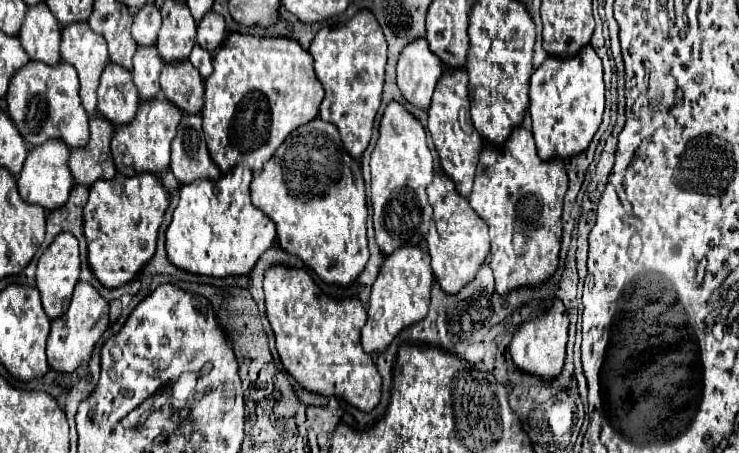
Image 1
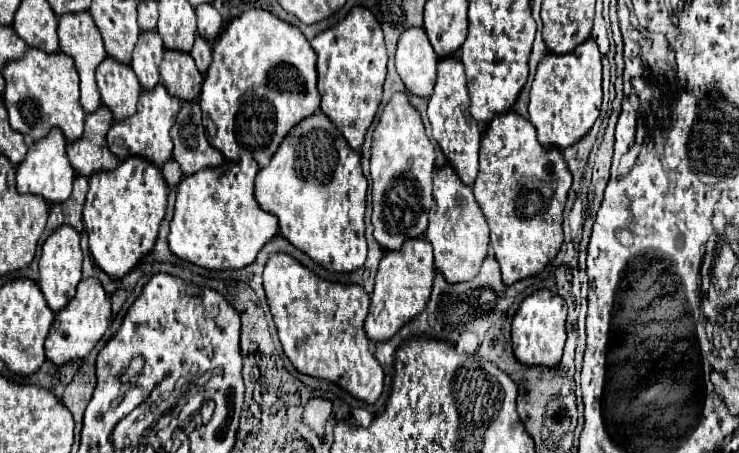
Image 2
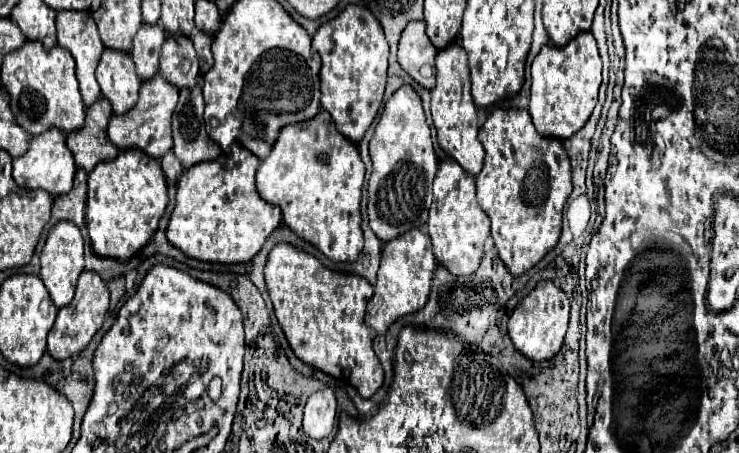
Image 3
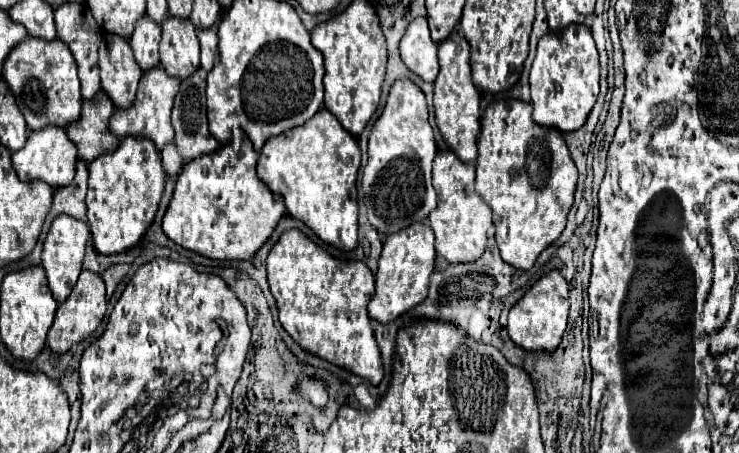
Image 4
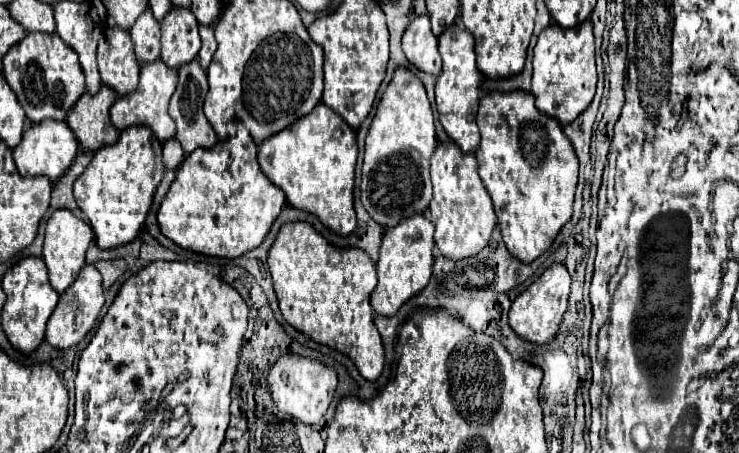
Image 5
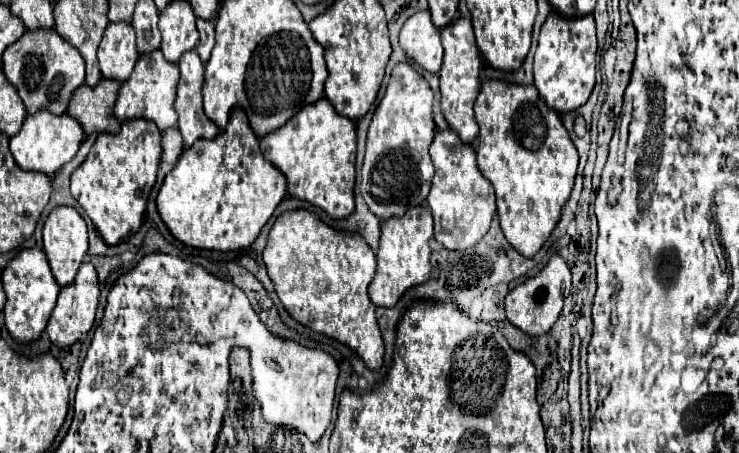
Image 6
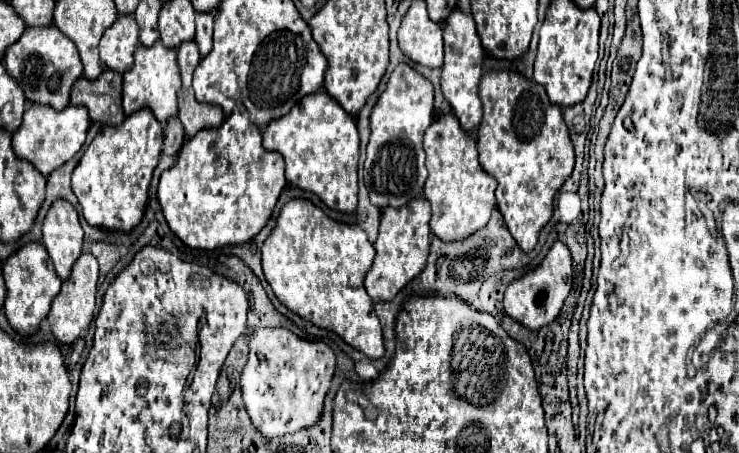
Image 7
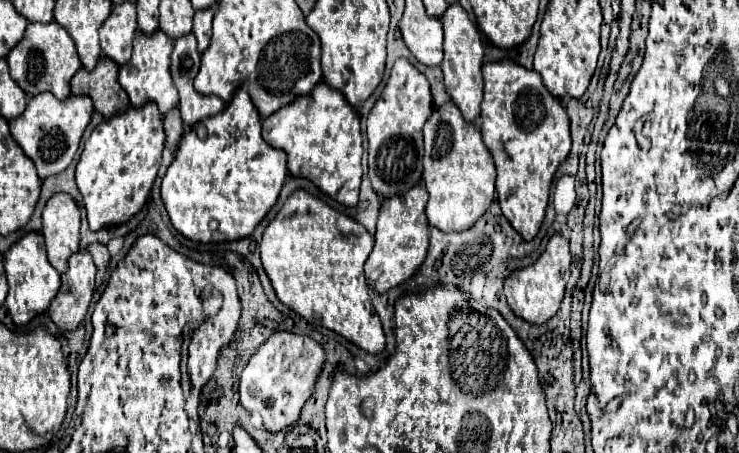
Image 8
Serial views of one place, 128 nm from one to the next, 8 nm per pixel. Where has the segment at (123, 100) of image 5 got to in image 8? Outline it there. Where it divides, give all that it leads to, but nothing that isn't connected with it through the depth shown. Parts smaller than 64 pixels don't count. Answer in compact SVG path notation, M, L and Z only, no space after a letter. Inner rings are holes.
M140 30L136 32L132 58L124 66L120 66L120 76L118 76L118 82L126 90L134 108L152 100L152 102L158 104L158 110L162 114L166 114L166 110L170 110L178 104L178 92L176 92L176 88L172 84L172 78L170 78L172 48L174 48L174 40L170 40L168 34L162 34L162 30L156 30L150 36L140 32Z

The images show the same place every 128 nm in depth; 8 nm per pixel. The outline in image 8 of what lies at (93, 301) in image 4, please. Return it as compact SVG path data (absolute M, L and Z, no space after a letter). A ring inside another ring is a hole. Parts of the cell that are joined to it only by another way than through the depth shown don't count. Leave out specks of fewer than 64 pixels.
M80 250L70 256L60 290L48 308L50 318L60 330L76 330L82 324L94 292L94 276L96 266L88 252Z

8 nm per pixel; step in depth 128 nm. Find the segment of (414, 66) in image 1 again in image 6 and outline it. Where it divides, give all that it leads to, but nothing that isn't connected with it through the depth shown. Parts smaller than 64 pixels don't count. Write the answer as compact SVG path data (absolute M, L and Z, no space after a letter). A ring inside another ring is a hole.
M418 10L404 22L400 30L400 46L404 54L424 70L432 74L440 72L444 48L440 42L440 30L432 24L428 10Z

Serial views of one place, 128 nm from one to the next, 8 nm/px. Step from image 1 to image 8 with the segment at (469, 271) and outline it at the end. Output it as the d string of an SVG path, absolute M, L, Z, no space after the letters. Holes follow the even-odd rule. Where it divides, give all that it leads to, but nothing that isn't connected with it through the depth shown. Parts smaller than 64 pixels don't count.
M446 102L432 110L424 124L424 186L430 194L426 214L430 226L442 232L470 228L494 200L496 166L478 126L464 122L458 106Z

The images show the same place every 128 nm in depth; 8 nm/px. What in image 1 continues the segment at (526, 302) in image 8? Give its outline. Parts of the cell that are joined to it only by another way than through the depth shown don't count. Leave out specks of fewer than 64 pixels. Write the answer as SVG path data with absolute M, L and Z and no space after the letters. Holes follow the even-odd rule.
M556 298L554 306L550 310L546 310L540 318L528 320L516 328L508 350L510 350L514 364L520 370L524 370L528 374L536 374L540 378L556 378L564 364L566 342L568 342L568 316L566 316L566 308L564 308L562 300Z

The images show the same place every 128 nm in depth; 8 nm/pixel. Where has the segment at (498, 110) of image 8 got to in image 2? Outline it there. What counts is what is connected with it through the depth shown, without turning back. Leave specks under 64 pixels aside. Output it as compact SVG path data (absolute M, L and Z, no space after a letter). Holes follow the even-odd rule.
M514 112L498 114L492 118L488 130L482 134L480 146L480 170L474 182L474 196L480 204L488 224L490 224L490 244L494 256L500 262L502 280L514 284L522 278L528 278L540 272L560 250L562 246L562 212L566 204L568 190L572 186L572 174L562 158L562 152L556 146L542 146L538 142L534 124Z

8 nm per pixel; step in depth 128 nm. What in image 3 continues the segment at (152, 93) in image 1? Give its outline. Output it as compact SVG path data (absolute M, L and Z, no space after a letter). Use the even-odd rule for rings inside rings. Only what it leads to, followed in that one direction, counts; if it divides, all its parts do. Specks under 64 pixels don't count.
M142 24L134 36L130 56L136 64L140 80L152 78L158 72L158 54L164 44L166 32L162 24Z

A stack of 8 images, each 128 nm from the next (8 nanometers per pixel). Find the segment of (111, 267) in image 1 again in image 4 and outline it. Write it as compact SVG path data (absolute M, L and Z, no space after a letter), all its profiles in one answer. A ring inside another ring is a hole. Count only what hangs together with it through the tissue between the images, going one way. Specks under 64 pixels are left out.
M126 136L114 152L104 152L88 164L88 226L94 248L100 254L118 254L138 244L146 228L152 224L158 202L164 192L166 172L160 162L160 152L150 138Z

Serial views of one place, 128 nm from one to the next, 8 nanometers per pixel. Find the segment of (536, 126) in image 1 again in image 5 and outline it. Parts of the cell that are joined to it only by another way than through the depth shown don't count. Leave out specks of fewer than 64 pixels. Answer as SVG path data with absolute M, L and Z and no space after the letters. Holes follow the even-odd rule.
M584 20L574 28L562 28L550 24L538 36L534 46L534 76L532 76L532 94L536 96L538 110L558 118L562 126L572 122L586 110L594 98L596 90L596 64L594 64L594 34L592 22Z

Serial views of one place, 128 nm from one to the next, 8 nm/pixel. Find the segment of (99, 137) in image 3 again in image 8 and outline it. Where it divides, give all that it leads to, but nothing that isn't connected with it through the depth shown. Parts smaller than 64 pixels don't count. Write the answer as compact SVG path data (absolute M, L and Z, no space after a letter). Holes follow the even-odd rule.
M100 58L94 70L80 68L72 82L72 94L86 94L92 98L96 112L104 118L110 118L126 108L130 108L128 94L118 84L118 64L110 62L110 58Z

